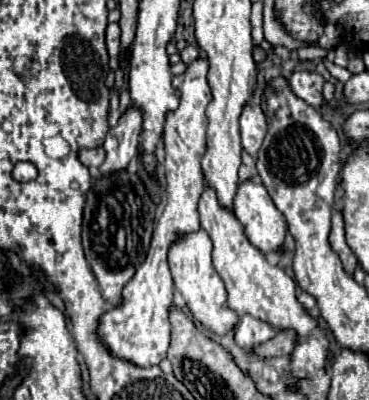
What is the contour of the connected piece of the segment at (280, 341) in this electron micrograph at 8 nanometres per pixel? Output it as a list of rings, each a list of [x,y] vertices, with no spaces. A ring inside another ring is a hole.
[[[287,329],[287,331],[279,331],[273,339],[269,339],[267,343],[259,345],[255,351],[269,359],[269,357],[279,357],[279,355],[289,355],[297,345],[297,333],[293,329]]]

